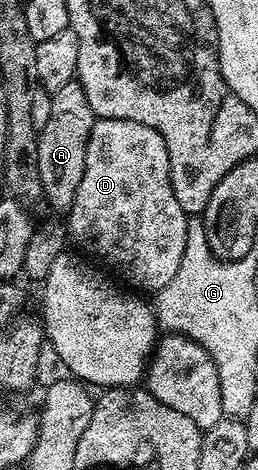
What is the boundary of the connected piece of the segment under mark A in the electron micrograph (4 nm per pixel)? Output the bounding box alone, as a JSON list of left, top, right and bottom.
[38,81,97,213]

